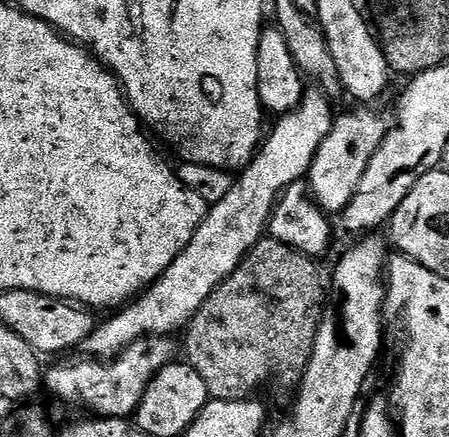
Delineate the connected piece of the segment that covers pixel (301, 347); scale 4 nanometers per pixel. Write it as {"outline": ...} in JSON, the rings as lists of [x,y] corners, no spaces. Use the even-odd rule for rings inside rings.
{"outline":[[[265,237],[260,240],[260,244],[247,255],[242,261],[242,265],[238,267],[224,282],[214,291],[210,293],[210,297],[206,301],[206,305],[202,305],[202,309],[198,309],[198,313],[192,318],[192,322],[186,328],[186,334],[182,339],[182,351],[186,356],[186,362],[189,367],[193,367],[198,373],[198,377],[202,377],[202,381],[206,381],[206,389],[212,399],[221,399],[222,401],[234,401],[236,399],[247,399],[257,394],[259,387],[264,387],[267,383],[277,383],[280,387],[299,388],[300,381],[304,377],[304,371],[308,367],[308,362],[312,357],[314,349],[314,341],[316,340],[316,330],[320,328],[320,316],[322,308],[326,303],[326,291],[320,288],[320,275],[316,272],[317,265],[311,258],[293,250],[285,244],[279,243],[276,239]]]}

